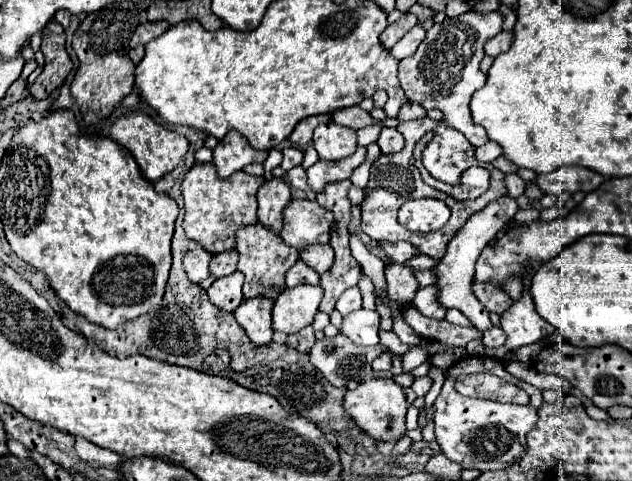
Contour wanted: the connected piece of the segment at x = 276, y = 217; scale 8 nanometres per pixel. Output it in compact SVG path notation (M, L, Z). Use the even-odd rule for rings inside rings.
M273 178L267 180L257 194L259 202L259 222L273 234L281 234L283 228L283 210L291 202L291 190L285 180Z

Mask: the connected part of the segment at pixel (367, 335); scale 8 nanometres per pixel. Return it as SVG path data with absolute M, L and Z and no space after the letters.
M357 310L343 318L343 334L359 346L379 344L379 314L371 310Z

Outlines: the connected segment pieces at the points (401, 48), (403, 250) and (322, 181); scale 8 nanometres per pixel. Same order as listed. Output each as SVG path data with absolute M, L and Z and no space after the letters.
M417 24L413 30L409 30L409 32L403 36L401 42L391 50L391 54L393 54L397 60L412 56L423 38L425 38L425 28L423 28L421 24Z
M381 242L381 250L385 252L385 256L391 260L391 262L397 262L397 264L403 264L405 260L409 260L411 256L417 254L415 246L409 244L409 242Z
M359 146L357 152L345 160L337 160L337 162L325 162L325 160L317 160L311 168L309 168L309 186L315 194L323 192L327 184L337 182L337 180L345 180L351 176L353 168L357 168L361 162L365 160L365 148Z

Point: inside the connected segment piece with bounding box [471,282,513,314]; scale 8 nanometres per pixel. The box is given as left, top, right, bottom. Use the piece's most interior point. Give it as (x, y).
(494, 299)

